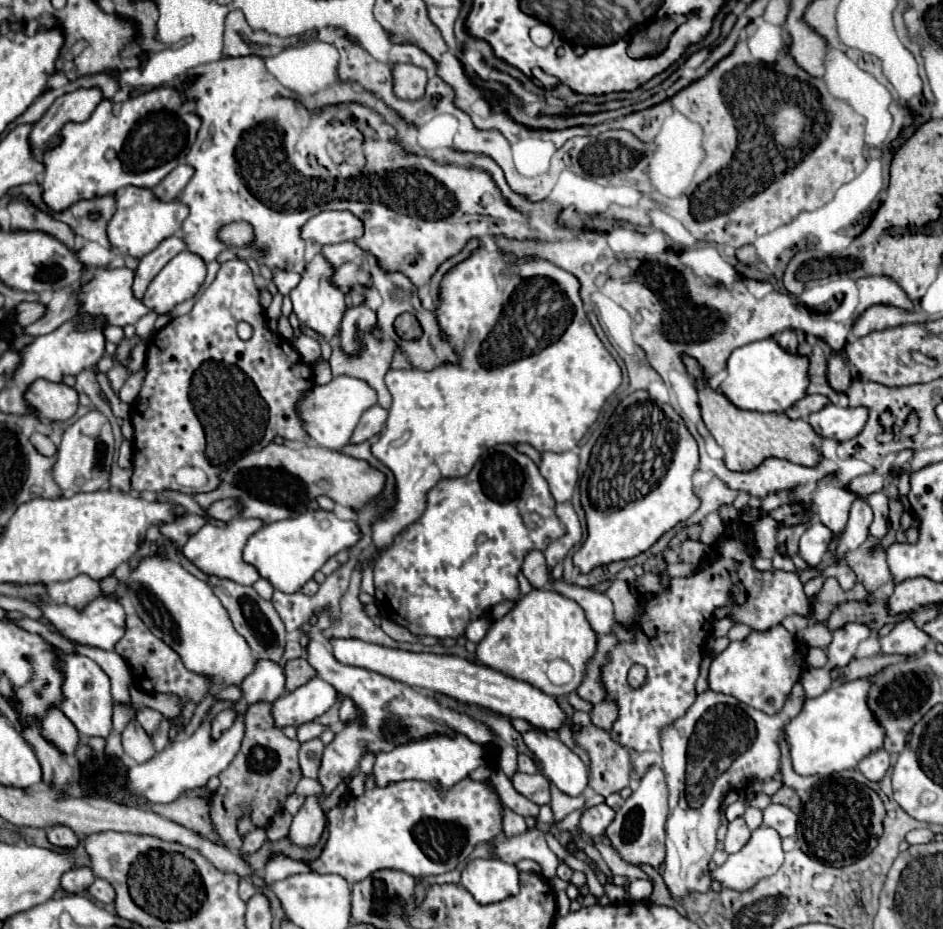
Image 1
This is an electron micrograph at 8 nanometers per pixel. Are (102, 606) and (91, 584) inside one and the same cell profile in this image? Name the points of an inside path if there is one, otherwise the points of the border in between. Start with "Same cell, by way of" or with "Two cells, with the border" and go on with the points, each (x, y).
Two cells, with the border (49, 601), (54, 604), (67, 604), (71, 607), (82, 609), (87, 603), (94, 601), (100, 596)

